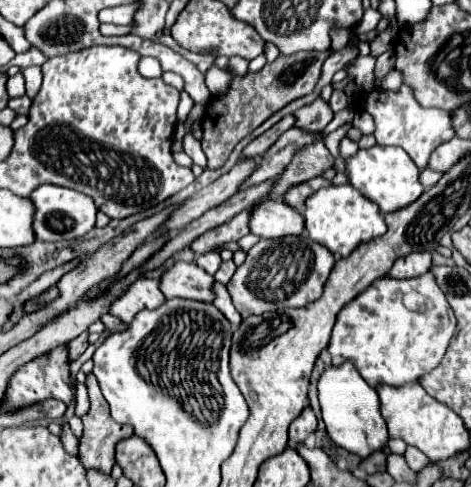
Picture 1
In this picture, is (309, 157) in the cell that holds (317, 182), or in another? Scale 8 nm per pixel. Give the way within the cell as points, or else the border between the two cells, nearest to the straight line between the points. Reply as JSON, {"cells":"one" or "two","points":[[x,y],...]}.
{"cells":"two","points":[[281,199],[289,187],[313,179],[313,177],[321,176]]}

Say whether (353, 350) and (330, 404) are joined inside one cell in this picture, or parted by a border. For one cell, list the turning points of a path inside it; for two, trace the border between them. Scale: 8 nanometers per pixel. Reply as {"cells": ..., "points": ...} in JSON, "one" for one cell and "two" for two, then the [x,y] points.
{"cells":"two","points":[[332,362],[333,365],[340,365],[346,360],[353,361],[359,375],[371,387],[375,388]]}

